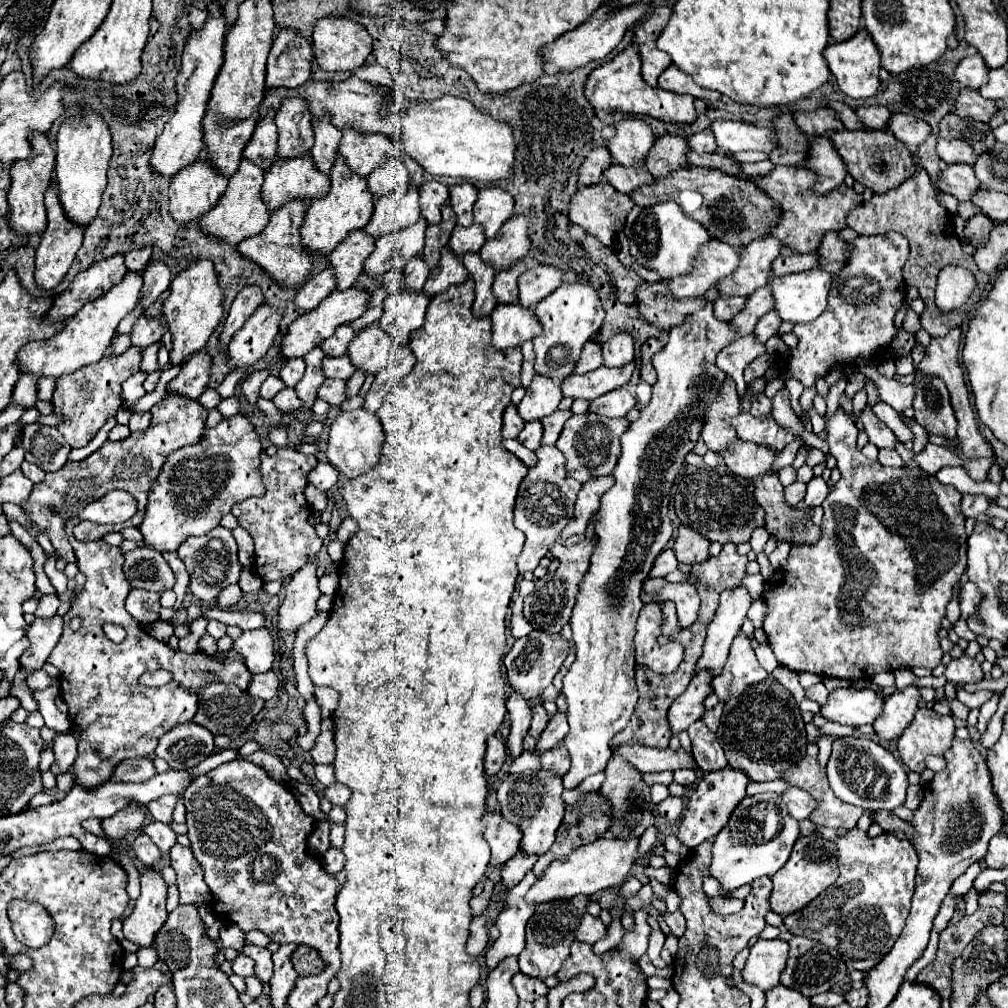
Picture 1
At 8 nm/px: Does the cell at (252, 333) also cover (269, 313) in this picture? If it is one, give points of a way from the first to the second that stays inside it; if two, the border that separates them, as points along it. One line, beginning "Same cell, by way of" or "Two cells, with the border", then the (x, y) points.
Same cell, by way of (249, 325)

